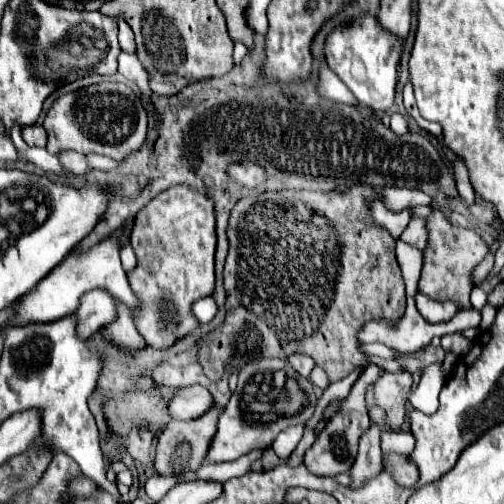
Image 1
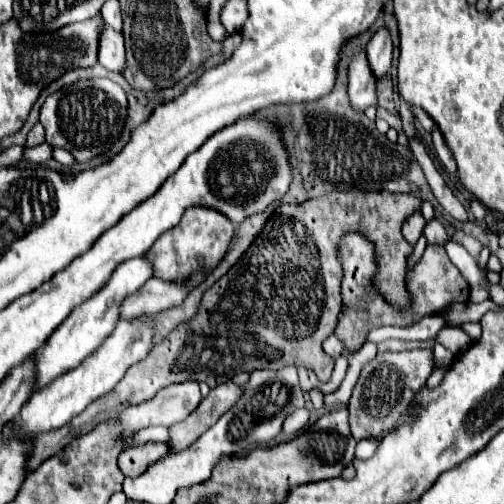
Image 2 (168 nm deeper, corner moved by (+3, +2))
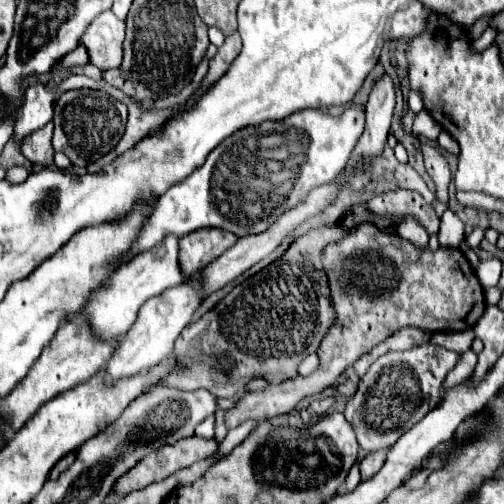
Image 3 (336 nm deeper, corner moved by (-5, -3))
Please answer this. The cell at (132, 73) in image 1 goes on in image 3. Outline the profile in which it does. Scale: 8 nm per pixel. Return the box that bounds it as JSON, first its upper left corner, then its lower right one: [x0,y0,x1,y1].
[80,10,126,70]

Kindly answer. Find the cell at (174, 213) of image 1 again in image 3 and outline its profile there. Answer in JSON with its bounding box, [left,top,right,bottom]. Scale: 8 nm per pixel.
[180,228,238,276]

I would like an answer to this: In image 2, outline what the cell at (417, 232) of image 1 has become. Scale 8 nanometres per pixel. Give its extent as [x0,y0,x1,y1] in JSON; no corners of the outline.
[424,221,452,245]

